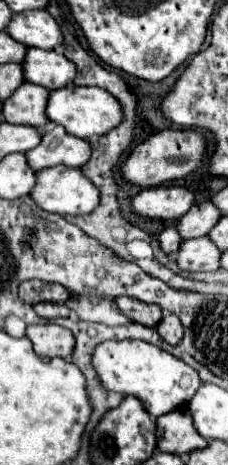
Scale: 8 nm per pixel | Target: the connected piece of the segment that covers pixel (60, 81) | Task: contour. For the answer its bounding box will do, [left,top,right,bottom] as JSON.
[23,48,77,90]

